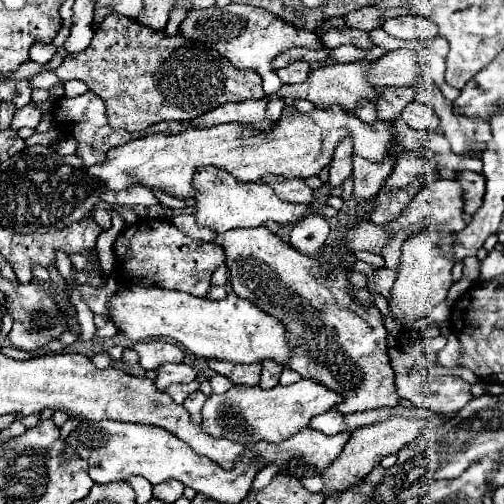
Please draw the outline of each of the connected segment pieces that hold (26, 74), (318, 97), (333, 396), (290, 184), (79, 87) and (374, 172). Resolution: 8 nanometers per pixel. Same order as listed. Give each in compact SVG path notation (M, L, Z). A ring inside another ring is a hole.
M25 63L23 67L19 67L17 71L13 71L11 75L7 75L7 79L29 79L31 75L35 75L35 73L41 73L43 71L43 67L39 65L39 63Z
M359 61L359 63L349 63L349 65L339 65L339 63L337 65L327 65L327 67L315 69L305 83L283 85L277 91L277 97L281 97L281 99L285 99L285 97L307 99L307 101L311 101L313 105L319 105L319 107L331 107L331 105L337 103L343 109L353 111L353 109L357 109L361 99L369 99L371 103L375 103L375 95L377 95L375 87L365 81L367 69L369 69L369 61Z
M301 379L287 387L277 385L273 389L261 389L257 385L255 387L233 385L227 393L223 395L213 393L205 401L201 425L213 437L225 437L241 443L257 443L257 441L281 443L283 439L309 427L309 421L315 415L333 409L341 401L343 401L341 395L309 379Z
M265 175L261 183L267 183L279 199L287 199L289 203L311 203L313 201L313 191L305 185L303 179L285 179L285 177L275 177L275 175Z
M67 81L65 83L65 97L75 97L83 95L87 91L87 85L83 81Z
M353 157L353 197L357 203L367 203L367 199L375 199L379 189L383 187L387 175L391 175L395 161L387 159L383 163L371 163L363 157Z

